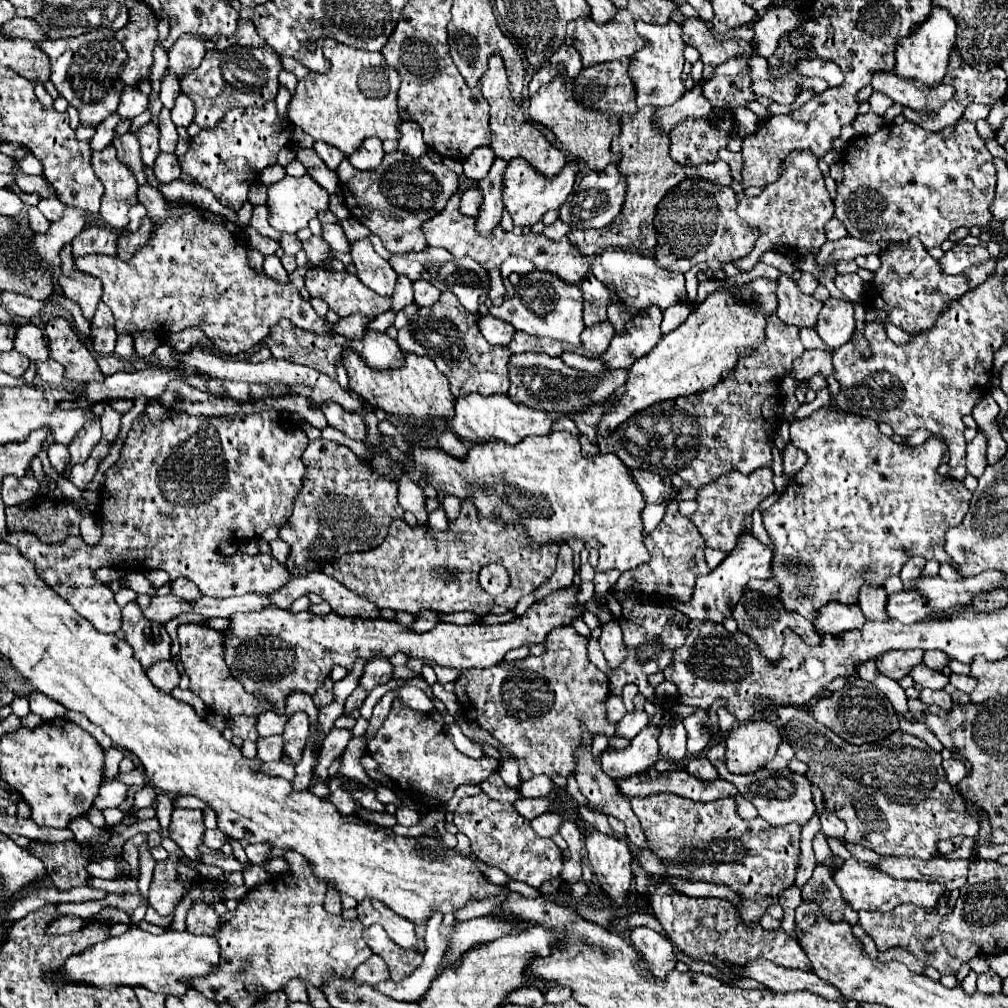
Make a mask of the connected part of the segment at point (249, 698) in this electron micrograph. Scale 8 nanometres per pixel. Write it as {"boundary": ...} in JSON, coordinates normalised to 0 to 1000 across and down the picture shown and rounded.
{"boundary":[[[181,618],[177,620],[177,636],[179,636],[179,654],[183,660],[183,668],[188,672],[188,686],[194,688],[204,701],[222,711],[228,713],[232,709],[250,709],[256,711],[260,705],[270,705],[270,699],[252,689],[246,688],[240,678],[228,668],[226,660],[222,658],[222,626],[214,626],[206,620],[196,620],[196,618]]]}

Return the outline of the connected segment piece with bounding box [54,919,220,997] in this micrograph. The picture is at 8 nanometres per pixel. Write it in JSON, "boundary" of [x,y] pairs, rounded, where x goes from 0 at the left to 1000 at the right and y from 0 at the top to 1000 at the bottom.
{"boundary":[[[131,912],[131,920],[121,928],[121,930],[109,930],[101,936],[95,936],[91,939],[87,939],[81,947],[71,947],[65,955],[63,961],[60,965],[54,965],[56,971],[67,971],[67,973],[85,973],[97,981],[113,981],[115,977],[143,977],[153,985],[165,985],[165,987],[173,987],[173,989],[181,989],[188,977],[185,975],[187,971],[192,969],[204,969],[208,967],[216,957],[218,957],[218,938],[212,930],[196,930],[196,928],[188,928],[185,924],[177,926],[159,926],[159,928],[151,928],[145,926],[141,922],[137,922],[137,914]]]}

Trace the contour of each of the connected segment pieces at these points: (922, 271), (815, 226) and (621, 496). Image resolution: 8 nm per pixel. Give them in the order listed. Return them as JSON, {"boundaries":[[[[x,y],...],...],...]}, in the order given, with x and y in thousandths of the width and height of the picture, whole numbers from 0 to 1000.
{"boundaries":[[[[903,239],[903,243],[881,243],[879,247],[875,247],[873,255],[873,267],[867,269],[867,277],[863,279],[863,289],[859,295],[859,318],[865,320],[885,320],[889,324],[893,324],[899,330],[913,330],[913,328],[923,328],[929,320],[929,316],[933,314],[933,311],[937,311],[944,299],[952,297],[956,291],[960,291],[962,287],[968,287],[970,283],[974,283],[982,273],[988,271],[988,261],[990,257],[980,257],[974,263],[964,263],[962,267],[958,267],[958,271],[952,273],[938,273],[937,267],[933,265],[933,261],[921,253],[921,249],[917,247],[917,243],[913,239]]],[[[784,152],[776,162],[776,172],[768,182],[760,184],[752,195],[738,195],[732,201],[732,215],[736,215],[744,225],[752,227],[752,237],[744,253],[728,259],[728,265],[736,271],[746,269],[754,255],[762,249],[774,253],[804,253],[819,241],[817,223],[827,215],[827,201],[823,191],[817,186],[815,170],[812,158],[806,152]]],[[[563,428],[542,434],[522,434],[522,438],[514,441],[498,441],[498,438],[470,441],[460,457],[435,445],[417,443],[409,445],[409,455],[405,457],[389,436],[381,436],[387,451],[367,445],[371,449],[367,461],[373,469],[393,469],[397,475],[397,457],[401,457],[409,477],[431,481],[435,489],[452,491],[456,497],[458,493],[470,493],[476,509],[498,509],[502,517],[522,521],[528,533],[528,545],[544,537],[571,533],[583,543],[593,545],[593,568],[603,564],[623,566],[645,557],[645,549],[639,543],[637,521],[641,497],[625,465],[609,449],[579,453],[573,434]]]]}

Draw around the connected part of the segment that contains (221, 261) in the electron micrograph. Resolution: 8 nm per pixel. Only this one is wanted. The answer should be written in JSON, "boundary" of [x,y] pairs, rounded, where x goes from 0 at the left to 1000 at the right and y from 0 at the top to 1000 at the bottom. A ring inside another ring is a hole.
{"boundary":[[[167,199],[167,217],[153,223],[149,239],[143,241],[141,249],[135,249],[129,259],[119,259],[117,255],[109,253],[89,253],[73,257],[77,269],[93,273],[101,279],[101,299],[111,307],[117,330],[153,328],[161,336],[165,336],[169,330],[187,324],[198,324],[208,334],[214,346],[228,352],[248,348],[262,334],[266,334],[268,324],[274,322],[278,316],[286,316],[294,324],[313,332],[331,332],[325,316],[315,314],[308,299],[300,297],[290,281],[274,281],[266,273],[256,271],[246,263],[246,235],[236,223],[232,225],[226,217],[194,203],[190,203],[183,213],[175,213],[173,207],[179,205],[181,199]]]}

